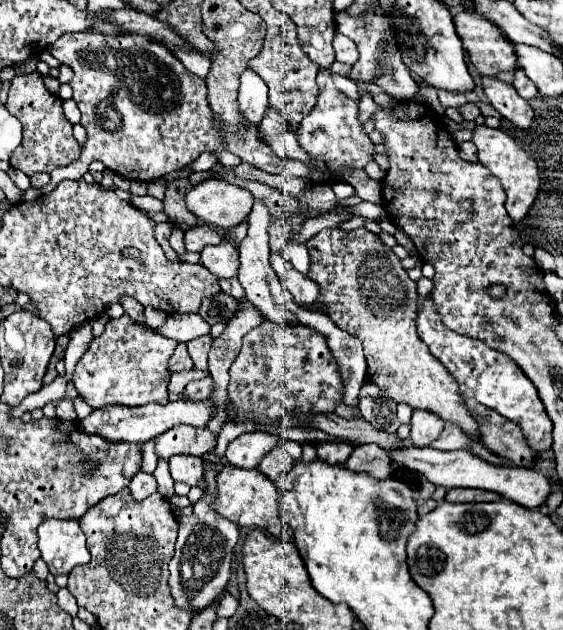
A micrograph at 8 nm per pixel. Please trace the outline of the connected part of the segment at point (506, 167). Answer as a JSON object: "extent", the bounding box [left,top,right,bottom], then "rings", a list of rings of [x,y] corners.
{"extent":[473,126,539,222],"rings":[[[477,126],[473,130],[473,142],[479,150],[479,162],[483,166],[487,166],[491,170],[493,176],[497,176],[501,180],[501,186],[507,194],[507,202],[505,202],[505,208],[507,208],[507,214],[519,222],[525,218],[525,214],[529,212],[529,208],[533,206],[535,198],[537,198],[537,192],[539,192],[539,174],[537,174],[537,164],[535,160],[529,158],[529,154],[519,148],[515,144],[513,138],[509,138],[503,130],[493,130],[493,128],[487,128],[487,126]]]}

